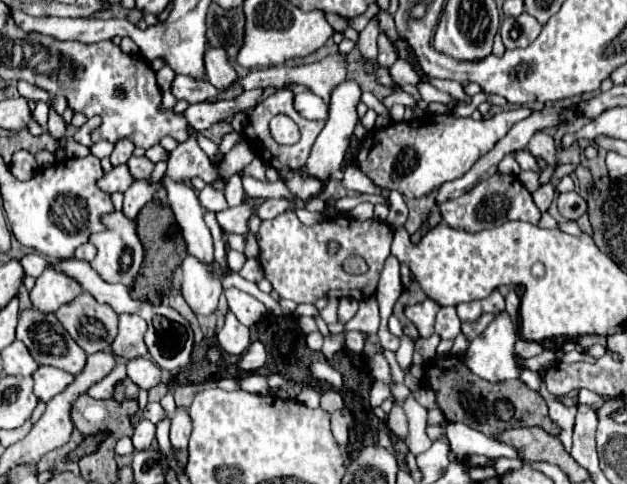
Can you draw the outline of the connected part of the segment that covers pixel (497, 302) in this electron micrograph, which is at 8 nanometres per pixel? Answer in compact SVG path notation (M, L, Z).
M493 290L489 298L459 304L459 310L505 310L505 300L499 294L499 290Z

